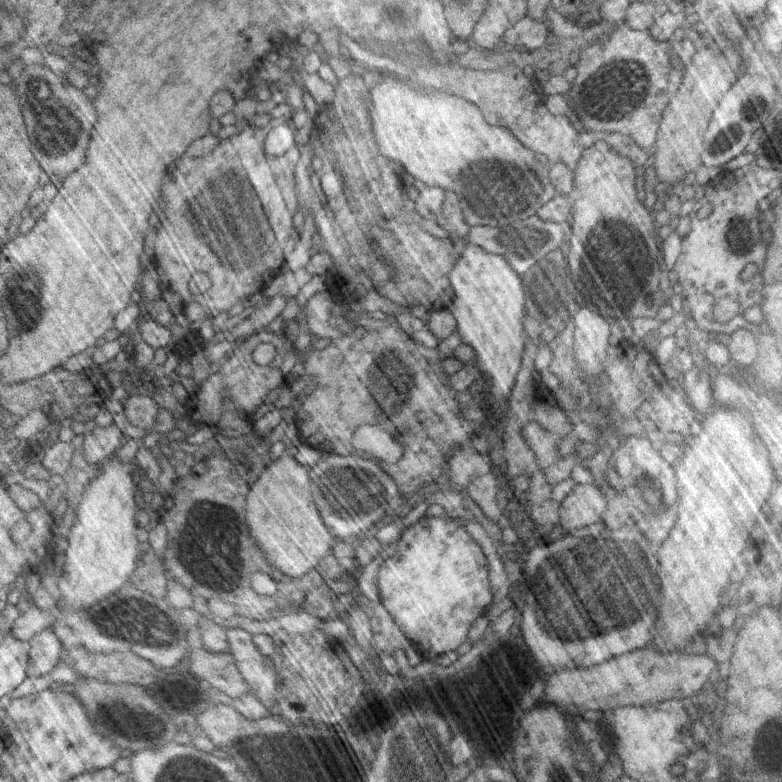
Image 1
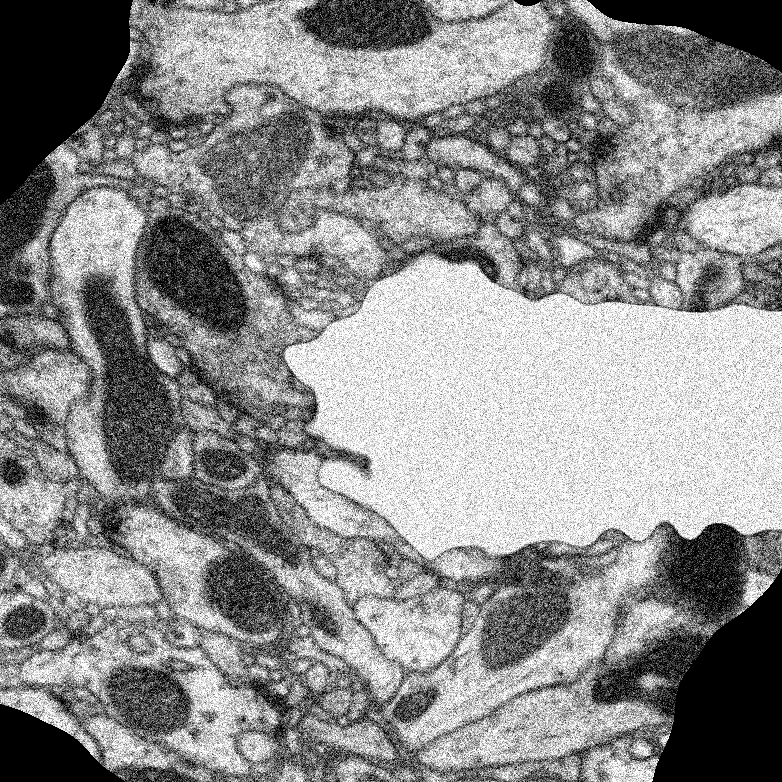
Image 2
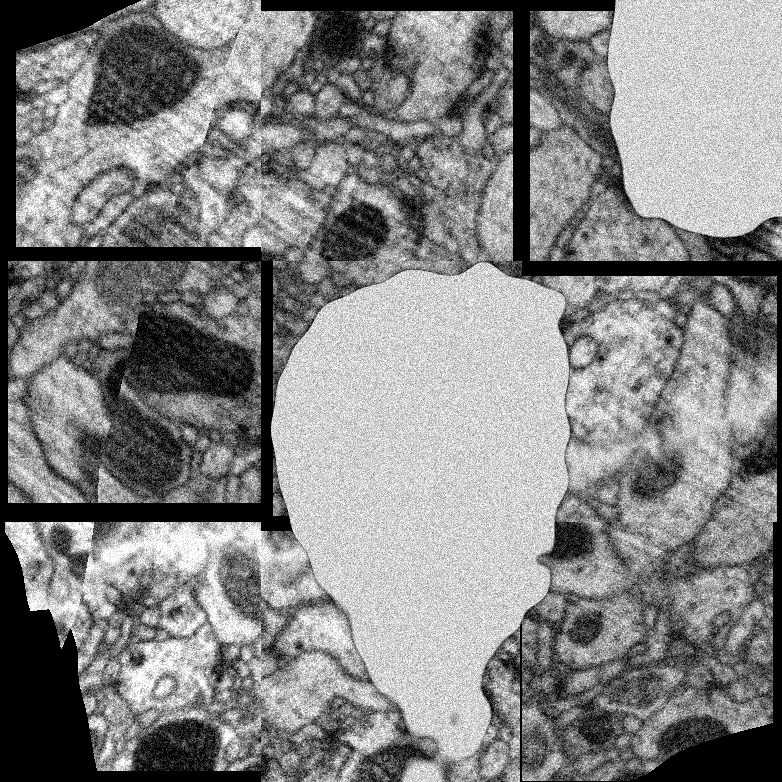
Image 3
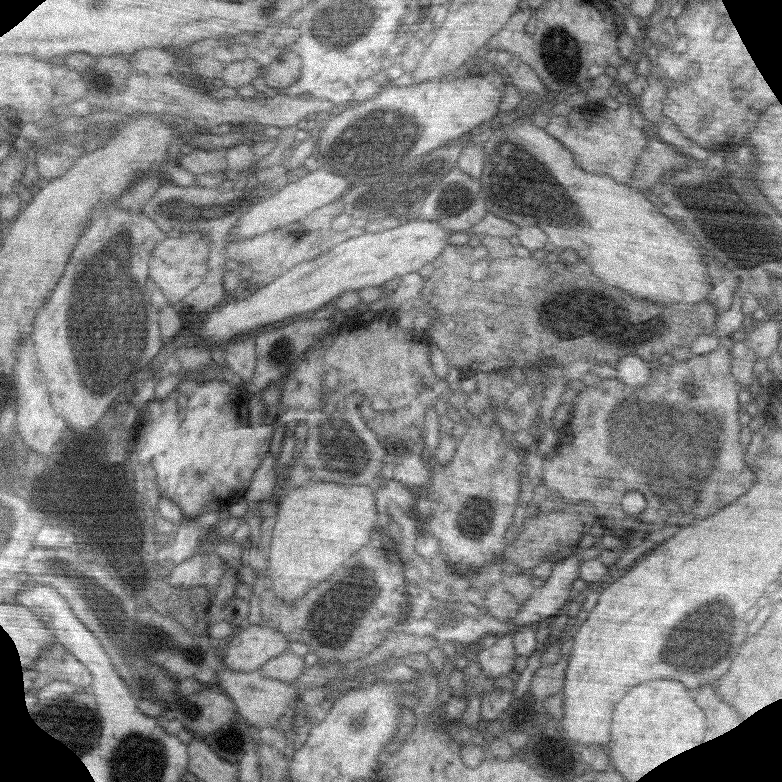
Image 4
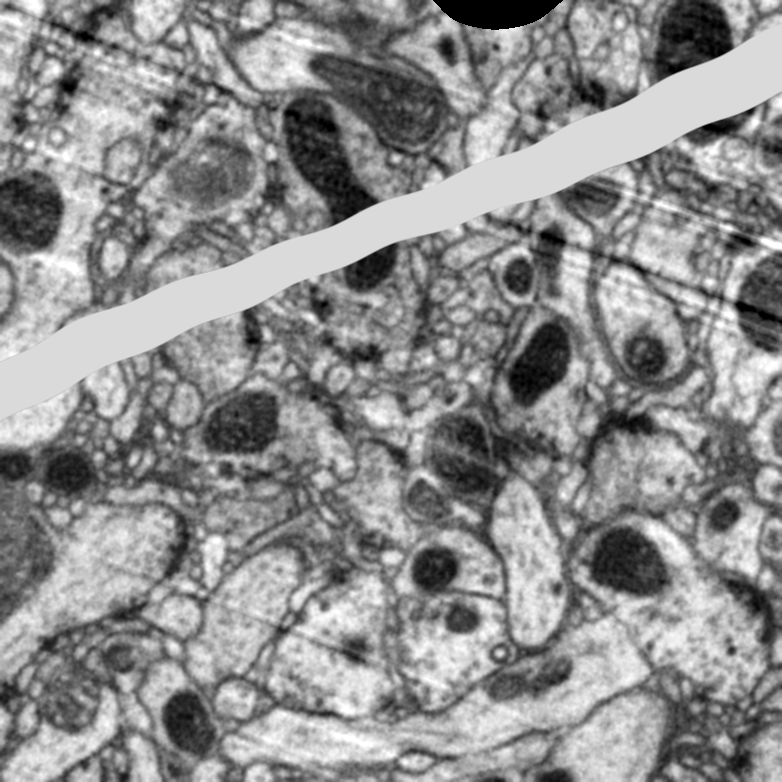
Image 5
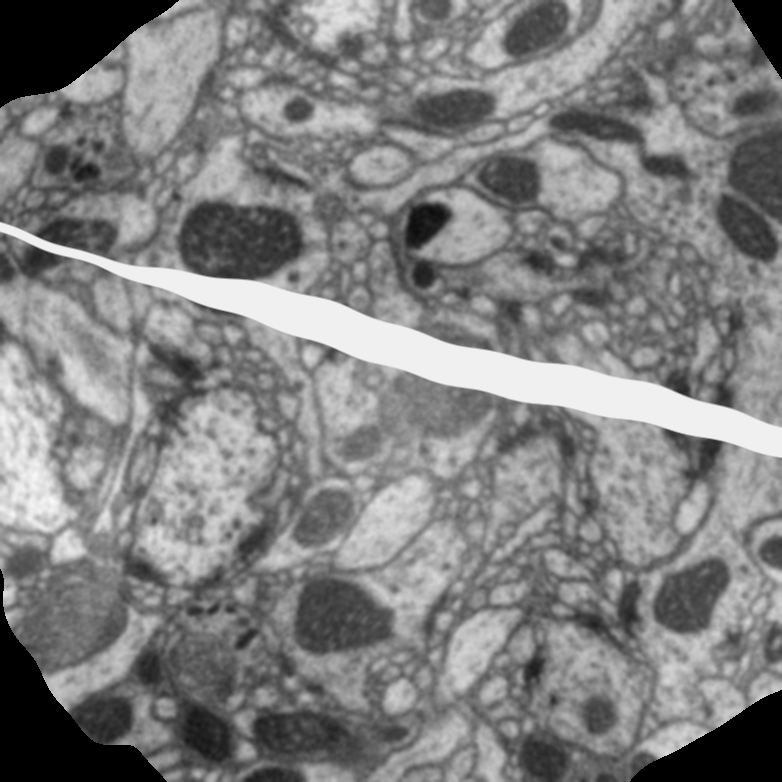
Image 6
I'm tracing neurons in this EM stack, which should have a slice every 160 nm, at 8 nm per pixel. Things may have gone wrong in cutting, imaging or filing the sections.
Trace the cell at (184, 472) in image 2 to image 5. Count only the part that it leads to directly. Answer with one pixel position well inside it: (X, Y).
(460, 256)

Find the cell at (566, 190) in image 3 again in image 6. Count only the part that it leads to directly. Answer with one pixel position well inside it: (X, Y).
(396, 514)

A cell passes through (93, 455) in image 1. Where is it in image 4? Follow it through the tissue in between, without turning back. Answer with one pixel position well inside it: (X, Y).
(499, 659)

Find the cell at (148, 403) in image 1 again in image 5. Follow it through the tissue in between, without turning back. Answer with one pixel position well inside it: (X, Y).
(185, 407)

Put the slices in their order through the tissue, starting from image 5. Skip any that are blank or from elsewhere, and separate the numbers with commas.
5, 3, 2, 4, 1, 6

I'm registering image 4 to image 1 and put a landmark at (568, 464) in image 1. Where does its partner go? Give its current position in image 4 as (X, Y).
(229, 264)

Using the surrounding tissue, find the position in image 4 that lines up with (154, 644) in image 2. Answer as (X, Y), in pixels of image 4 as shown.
(371, 58)

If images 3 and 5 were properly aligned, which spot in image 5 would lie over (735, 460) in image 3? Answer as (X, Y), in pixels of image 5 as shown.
(566, 720)

